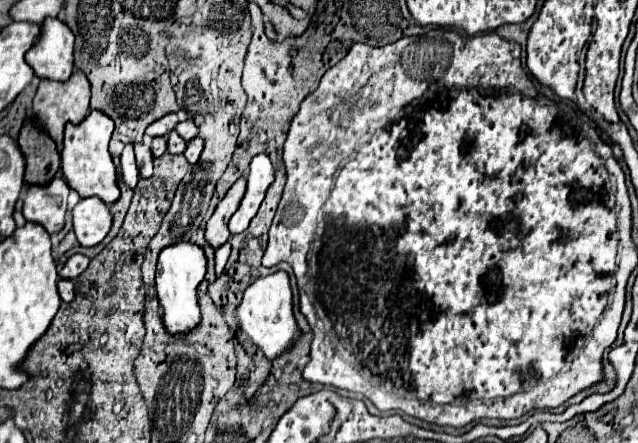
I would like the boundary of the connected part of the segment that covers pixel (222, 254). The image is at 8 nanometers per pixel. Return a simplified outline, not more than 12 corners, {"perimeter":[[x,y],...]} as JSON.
{"perimeter":[[222,244],[216,250],[216,274],[222,274],[230,244]]}

